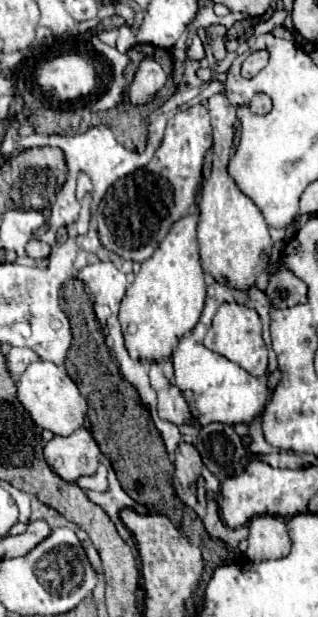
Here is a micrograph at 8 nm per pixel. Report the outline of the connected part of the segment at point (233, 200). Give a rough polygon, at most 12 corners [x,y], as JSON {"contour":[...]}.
{"contour":[[208,100],[214,162],[200,198],[206,274],[248,290],[272,240],[258,206],[228,176],[236,112]]}

